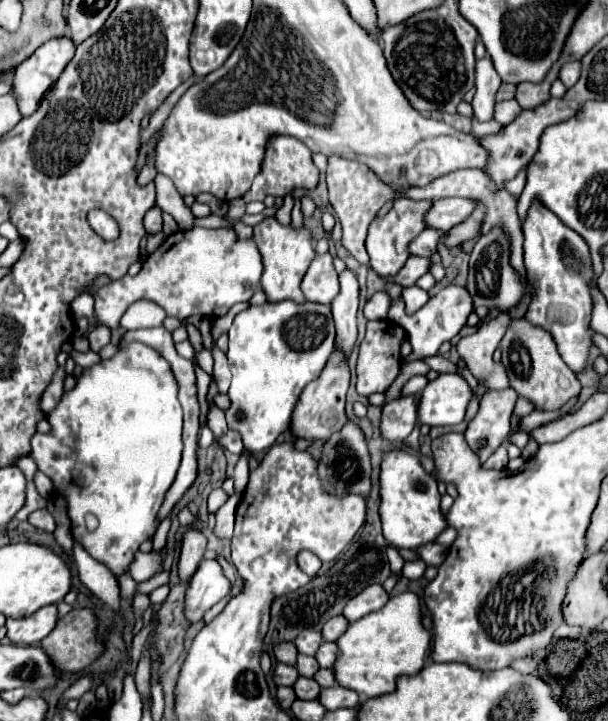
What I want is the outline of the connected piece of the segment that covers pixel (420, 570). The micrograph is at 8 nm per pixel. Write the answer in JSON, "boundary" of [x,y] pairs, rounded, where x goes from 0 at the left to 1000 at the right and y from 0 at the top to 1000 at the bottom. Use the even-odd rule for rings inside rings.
{"boundary":[[[681,775],[681,778],[668,778],[664,781],[661,795],[671,803],[691,803],[697,798],[697,789],[701,789],[701,781],[694,775]]]}

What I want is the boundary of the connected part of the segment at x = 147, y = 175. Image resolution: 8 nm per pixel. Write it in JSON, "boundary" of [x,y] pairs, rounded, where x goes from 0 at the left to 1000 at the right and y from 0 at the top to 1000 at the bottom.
{"boundary":[[[247,221],[238,226],[234,237],[227,240],[227,248],[224,248],[224,251],[227,251],[227,257],[234,257],[234,259],[237,259],[237,257],[243,257],[243,254],[252,251],[257,243],[258,237],[255,234],[253,221]]]}

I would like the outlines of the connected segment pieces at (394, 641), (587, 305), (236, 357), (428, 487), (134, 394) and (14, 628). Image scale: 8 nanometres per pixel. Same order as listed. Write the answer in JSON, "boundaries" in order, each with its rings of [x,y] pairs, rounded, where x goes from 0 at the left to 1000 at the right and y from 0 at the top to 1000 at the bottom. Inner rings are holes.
{"boundaries":[[[[681,822],[641,828],[625,847],[576,864],[553,895],[556,911],[546,928],[556,950],[586,958],[595,969],[648,958],[655,936],[681,936],[697,925],[697,911],[707,897],[707,878],[694,870],[688,828]]],[[[885,276],[872,284],[862,307],[862,370],[872,381],[878,398],[878,415],[868,429],[868,445],[895,454],[908,462],[918,487],[934,509],[944,517],[964,509],[967,484],[974,481],[970,456],[970,431],[974,431],[974,412],[970,412],[970,390],[974,390],[974,362],[964,334],[931,315],[908,293],[901,293]]],[[[438,417],[434,423],[414,423],[411,429],[385,440],[385,448],[375,465],[378,465],[378,473],[375,473],[372,495],[375,495],[375,509],[382,517],[382,531],[375,540],[378,567],[372,570],[372,587],[375,587],[375,595],[395,601],[405,626],[411,628],[438,626],[454,614],[454,606],[477,592],[480,570],[490,559],[497,540],[526,520],[530,509],[536,506],[536,498],[543,495],[549,484],[553,462],[549,462],[543,423],[510,420],[510,417],[500,417],[500,420]],[[388,570],[401,570],[405,581],[391,584]]],[[[635,626],[625,642],[625,723],[628,742],[638,753],[664,761],[684,761],[711,753],[737,728],[724,712],[724,684],[717,664],[697,653],[688,634],[668,626]]],[[[197,467],[197,476],[194,476],[194,487],[188,495],[181,498],[168,498],[164,503],[138,512],[128,523],[125,523],[125,537],[115,540],[115,542],[105,542],[95,562],[76,576],[79,587],[82,587],[82,601],[56,601],[53,606],[53,626],[49,626],[49,634],[59,639],[63,650],[69,656],[76,656],[86,670],[89,670],[89,681],[109,692],[109,709],[112,709],[112,717],[118,723],[118,745],[122,750],[128,750],[148,773],[155,773],[158,778],[171,781],[184,798],[194,803],[197,798],[211,795],[217,778],[220,778],[220,770],[224,764],[230,761],[230,756],[243,748],[253,745],[257,734],[260,734],[260,709],[266,703],[266,695],[270,695],[270,687],[273,681],[280,678],[280,673],[286,670],[286,662],[289,662],[289,653],[293,653],[293,645],[296,645],[299,634],[299,564],[293,559],[293,531],[286,526],[286,517],[280,515],[276,509],[276,501],[250,481],[237,479],[237,476],[227,476],[227,473],[214,473],[207,476],[204,467]],[[145,714],[155,714],[158,717],[158,731],[145,731],[141,728],[141,717]]],[[[76,839],[66,847],[36,859],[10,859],[10,883],[20,892],[63,895],[92,867],[92,839]]]]}

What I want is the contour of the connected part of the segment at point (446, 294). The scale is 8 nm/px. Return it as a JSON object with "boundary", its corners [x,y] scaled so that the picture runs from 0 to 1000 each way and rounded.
{"boundary":[[[737,395],[724,406],[707,412],[704,420],[691,426],[681,437],[668,437],[661,415],[645,415],[641,429],[638,429],[638,442],[648,442],[655,451],[668,456],[668,462],[674,465],[674,479],[678,479],[678,492],[668,495],[668,501],[684,501],[694,495],[717,492],[727,476],[740,473],[743,467],[757,462],[757,456],[766,451],[766,442],[776,431],[780,431],[780,420],[776,420],[770,401],[757,395]]]}

